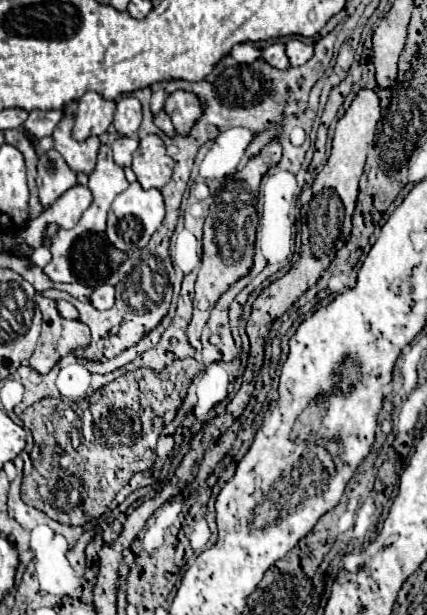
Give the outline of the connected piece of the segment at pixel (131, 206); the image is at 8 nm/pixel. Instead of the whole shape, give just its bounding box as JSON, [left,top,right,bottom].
[108,182,164,250]

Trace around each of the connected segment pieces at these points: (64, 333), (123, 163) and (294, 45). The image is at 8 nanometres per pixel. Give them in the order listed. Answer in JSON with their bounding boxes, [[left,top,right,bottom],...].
[[30,298,90,374],[112,136,138,168],[286,40,314,66]]

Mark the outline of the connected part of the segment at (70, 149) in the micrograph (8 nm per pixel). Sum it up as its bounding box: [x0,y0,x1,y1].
[52,102,100,174]

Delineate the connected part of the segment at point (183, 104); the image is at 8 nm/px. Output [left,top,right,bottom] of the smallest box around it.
[164,90,202,134]

